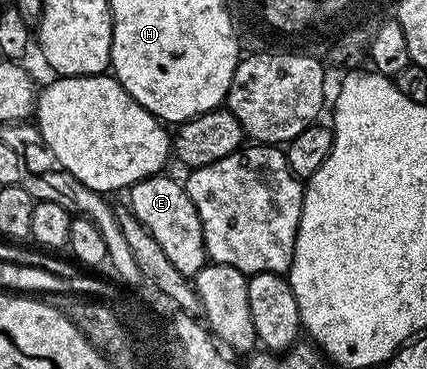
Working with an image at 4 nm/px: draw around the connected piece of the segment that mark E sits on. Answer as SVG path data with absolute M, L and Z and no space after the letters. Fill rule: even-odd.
M155 176L140 180L135 186L129 187L129 213L140 220L147 232L164 248L164 256L176 264L176 268L184 275L193 276L200 268L208 265L204 232L200 224L200 216L196 212L196 204L188 196L185 185L174 178Z

